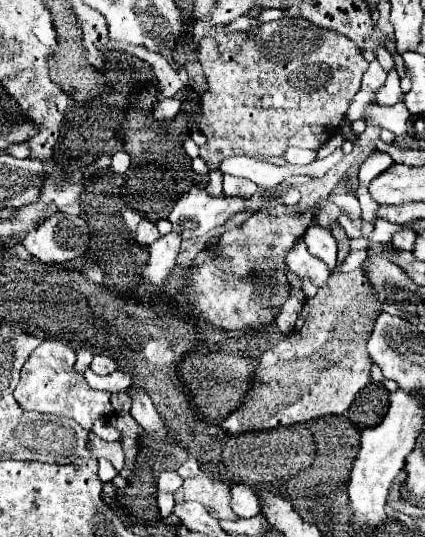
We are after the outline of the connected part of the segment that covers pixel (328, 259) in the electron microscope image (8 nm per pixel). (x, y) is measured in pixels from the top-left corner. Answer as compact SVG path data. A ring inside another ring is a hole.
M311 225L305 235L303 235L305 243L307 243L307 249L311 255L315 255L317 259L321 259L331 271L335 269L337 265L337 243L335 243L335 237L321 229L319 225Z

